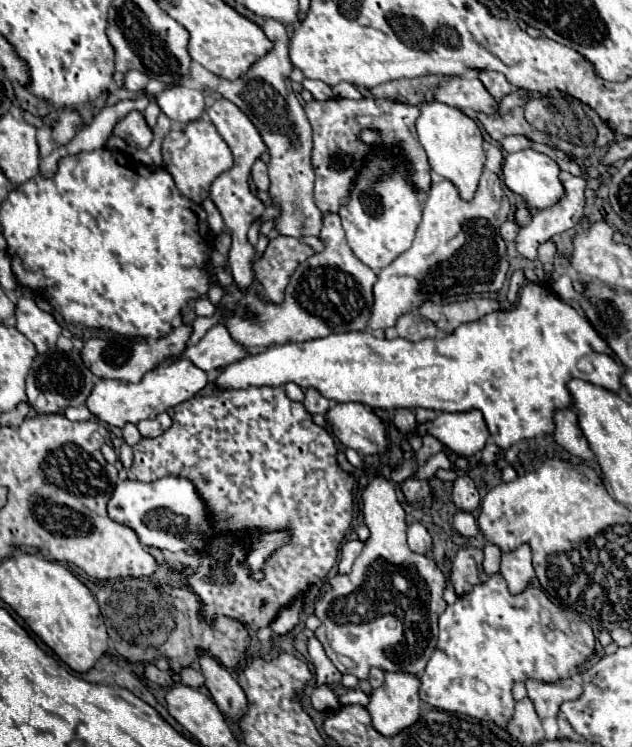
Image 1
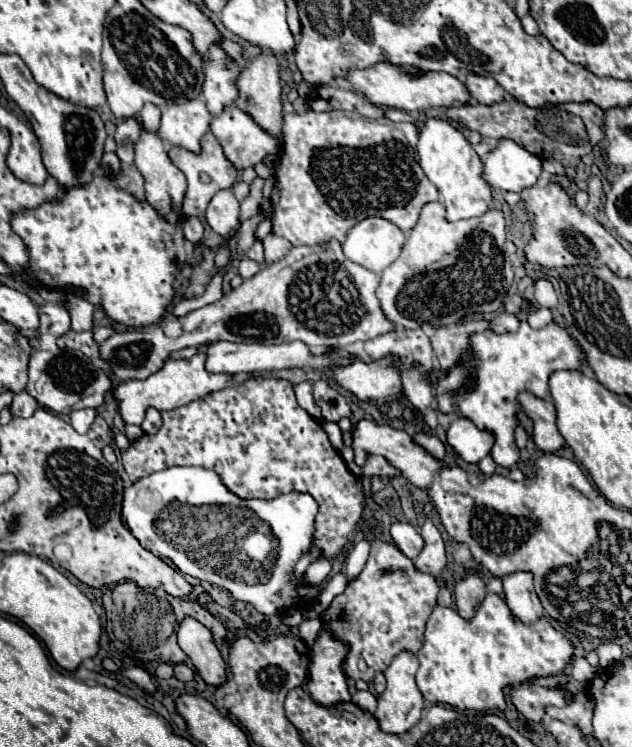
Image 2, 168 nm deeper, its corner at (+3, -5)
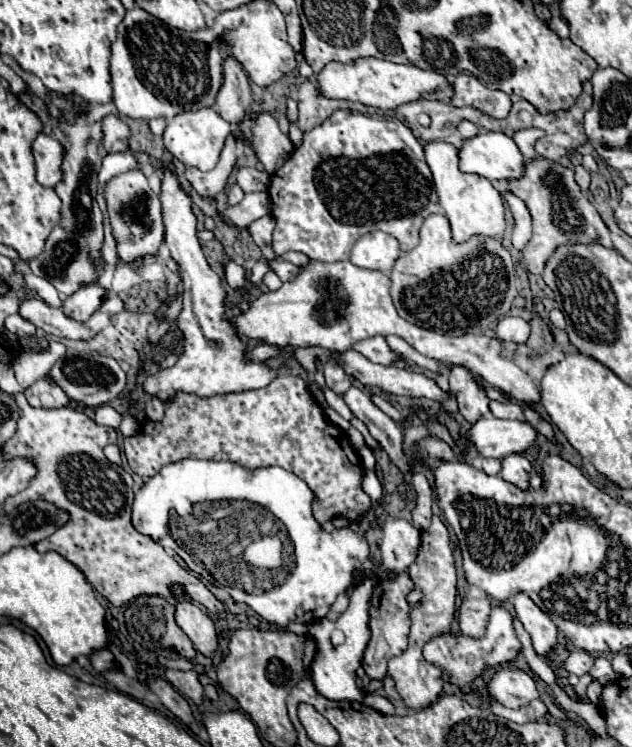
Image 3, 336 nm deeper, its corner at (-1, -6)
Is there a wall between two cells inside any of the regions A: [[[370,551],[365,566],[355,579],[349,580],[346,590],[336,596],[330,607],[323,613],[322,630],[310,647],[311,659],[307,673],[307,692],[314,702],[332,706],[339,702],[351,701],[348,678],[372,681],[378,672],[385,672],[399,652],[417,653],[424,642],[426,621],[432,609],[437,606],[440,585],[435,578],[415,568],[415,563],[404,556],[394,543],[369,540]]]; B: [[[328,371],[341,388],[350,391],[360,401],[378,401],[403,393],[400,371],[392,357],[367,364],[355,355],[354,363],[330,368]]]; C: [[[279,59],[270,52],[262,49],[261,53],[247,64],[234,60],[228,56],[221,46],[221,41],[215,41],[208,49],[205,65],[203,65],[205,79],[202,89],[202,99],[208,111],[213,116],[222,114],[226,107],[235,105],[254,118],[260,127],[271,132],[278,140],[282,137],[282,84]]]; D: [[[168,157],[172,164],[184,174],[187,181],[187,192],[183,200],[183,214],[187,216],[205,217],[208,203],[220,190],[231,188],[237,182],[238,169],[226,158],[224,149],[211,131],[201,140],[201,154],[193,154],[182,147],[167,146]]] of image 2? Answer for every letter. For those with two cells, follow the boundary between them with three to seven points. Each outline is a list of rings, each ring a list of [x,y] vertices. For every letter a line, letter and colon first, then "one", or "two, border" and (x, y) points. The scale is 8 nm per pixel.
A: two, border (323, 629), (325, 628), (346, 645), (347, 650), (342, 663), (342, 669), (349, 677)
B: one
C: two, border (242, 64), (240, 73), (235, 79), (238, 92), (235, 104)
D: one

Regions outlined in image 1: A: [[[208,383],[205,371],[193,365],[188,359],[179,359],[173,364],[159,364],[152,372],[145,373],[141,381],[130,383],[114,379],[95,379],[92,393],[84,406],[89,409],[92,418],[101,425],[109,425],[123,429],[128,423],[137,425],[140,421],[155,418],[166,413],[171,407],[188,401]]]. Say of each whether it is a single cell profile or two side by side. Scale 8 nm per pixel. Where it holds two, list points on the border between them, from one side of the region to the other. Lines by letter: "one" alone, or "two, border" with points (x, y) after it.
A: one

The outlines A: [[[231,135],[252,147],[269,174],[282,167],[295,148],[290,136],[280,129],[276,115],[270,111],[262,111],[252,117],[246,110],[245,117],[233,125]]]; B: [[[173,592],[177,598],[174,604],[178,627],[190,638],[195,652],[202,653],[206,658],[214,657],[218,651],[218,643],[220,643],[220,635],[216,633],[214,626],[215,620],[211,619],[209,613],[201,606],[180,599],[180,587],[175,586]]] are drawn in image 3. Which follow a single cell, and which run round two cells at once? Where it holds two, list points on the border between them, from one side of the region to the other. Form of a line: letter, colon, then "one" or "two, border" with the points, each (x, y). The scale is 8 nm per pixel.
A: one
B: one

